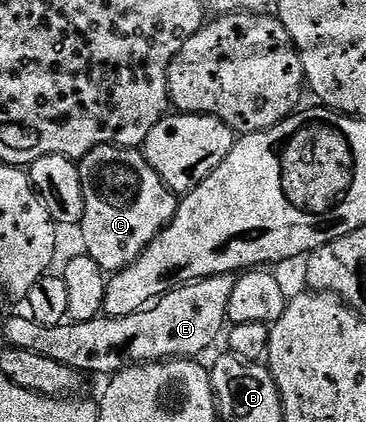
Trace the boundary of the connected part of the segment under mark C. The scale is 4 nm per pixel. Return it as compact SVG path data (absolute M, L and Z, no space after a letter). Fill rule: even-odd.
M101 145L80 159L78 165L84 187L84 215L80 232L86 244L85 252L102 268L103 273L113 275L127 269L152 243L152 239L173 219L179 198L152 171L148 159L138 149L125 149L123 145Z

